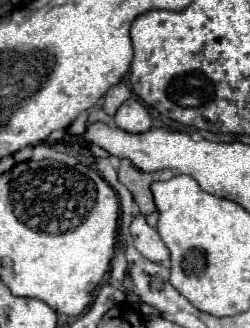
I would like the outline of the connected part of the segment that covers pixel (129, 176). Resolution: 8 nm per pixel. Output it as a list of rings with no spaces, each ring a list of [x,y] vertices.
[[[121,160],[121,166],[119,166],[119,182],[129,188],[129,192],[133,194],[143,216],[149,216],[151,212],[155,212],[155,202],[153,202],[151,188],[149,188],[151,182],[169,180],[169,178],[173,178],[171,170],[159,170],[159,172],[147,174],[147,172],[135,168],[129,160]]]

